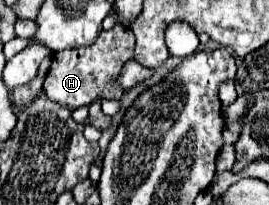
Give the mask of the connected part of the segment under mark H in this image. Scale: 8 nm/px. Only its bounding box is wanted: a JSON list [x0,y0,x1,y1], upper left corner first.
[43,25,135,109]

